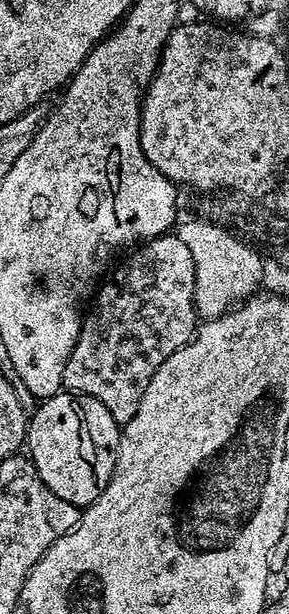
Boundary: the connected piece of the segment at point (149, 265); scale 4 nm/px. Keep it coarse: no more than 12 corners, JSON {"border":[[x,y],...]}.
{"border":[[177,234],[97,289],[62,380],[119,426],[194,339]]}

